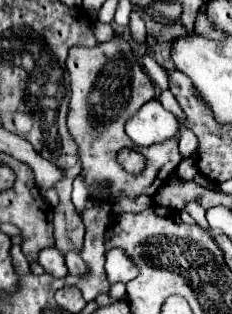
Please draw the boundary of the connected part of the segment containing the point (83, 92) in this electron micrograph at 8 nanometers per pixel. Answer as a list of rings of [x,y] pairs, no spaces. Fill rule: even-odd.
[[[114,36],[106,44],[94,48],[72,48],[66,60],[70,74],[70,110],[68,110],[68,130],[78,144],[78,156],[82,162],[84,186],[110,184],[110,196],[138,198],[142,194],[154,196],[160,186],[164,186],[168,174],[180,162],[178,142],[162,142],[152,146],[136,146],[124,132],[126,120],[134,116],[136,108],[156,98],[152,80],[144,74],[138,60],[132,56],[132,48],[126,40]],[[120,148],[134,148],[146,156],[146,168],[140,176],[130,176],[116,166],[116,152]]]

